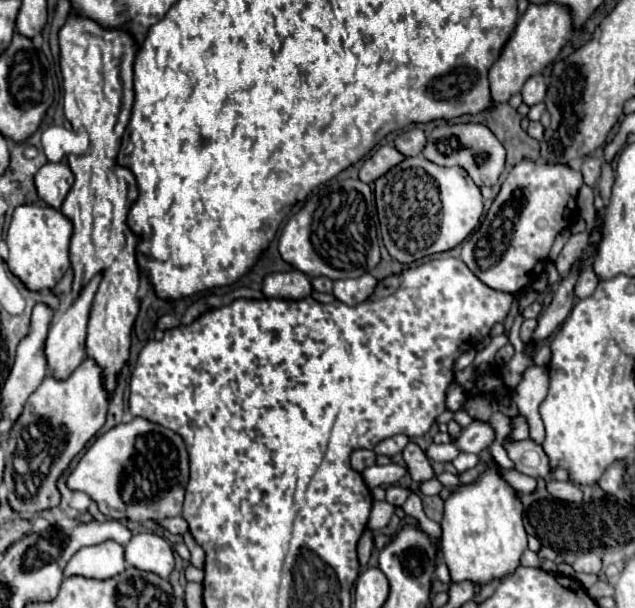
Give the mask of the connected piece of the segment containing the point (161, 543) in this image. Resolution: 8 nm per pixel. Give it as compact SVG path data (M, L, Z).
M151 532L135 534L129 540L129 544L125 546L125 560L139 570L155 572L161 578L167 578L175 566L171 544Z

